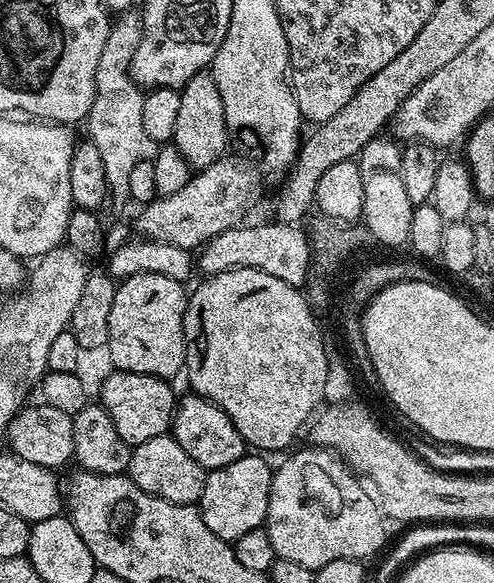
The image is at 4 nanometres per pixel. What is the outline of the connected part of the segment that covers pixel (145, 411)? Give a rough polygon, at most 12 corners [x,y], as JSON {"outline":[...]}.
{"outline":[[120,370],[99,403],[131,446],[166,435],[175,395],[168,379]]}

